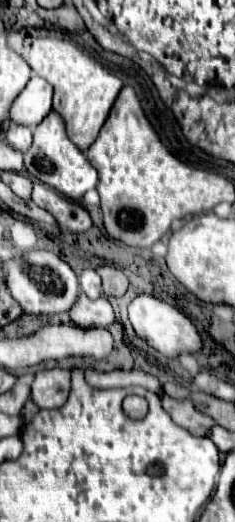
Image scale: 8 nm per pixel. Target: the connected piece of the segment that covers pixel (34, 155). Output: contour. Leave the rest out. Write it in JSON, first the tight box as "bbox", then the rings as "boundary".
{"bbox":[24,111,98,201],"boundary":[[[54,111],[48,113],[38,127],[34,127],[34,141],[30,149],[24,153],[24,167],[32,179],[54,187],[56,191],[60,191],[62,195],[74,201],[80,201],[84,193],[94,189],[98,183],[96,169],[90,165],[86,155],[68,139],[64,121]]]}

